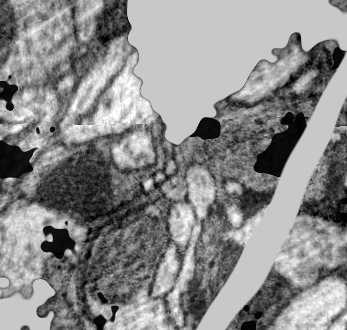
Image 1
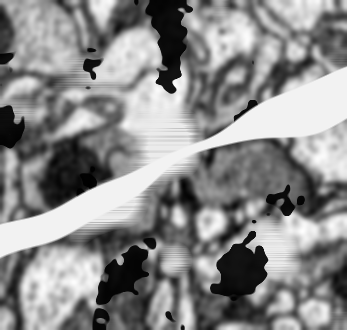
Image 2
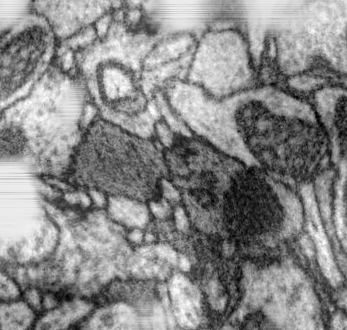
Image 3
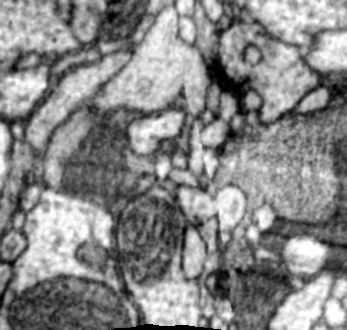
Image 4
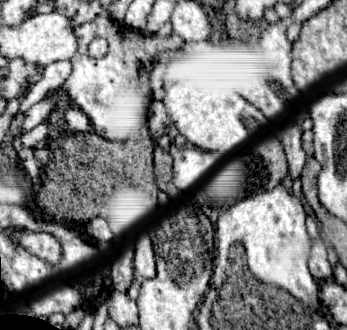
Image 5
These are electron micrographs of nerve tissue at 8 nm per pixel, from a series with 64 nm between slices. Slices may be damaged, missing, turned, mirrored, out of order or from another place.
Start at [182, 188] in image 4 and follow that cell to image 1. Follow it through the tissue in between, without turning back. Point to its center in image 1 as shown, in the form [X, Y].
[181, 216]

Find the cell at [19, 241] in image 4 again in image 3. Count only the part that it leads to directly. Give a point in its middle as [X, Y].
[340, 326]

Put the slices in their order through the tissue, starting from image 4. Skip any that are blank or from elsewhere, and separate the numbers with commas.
4, 1, 5, 2, 3

